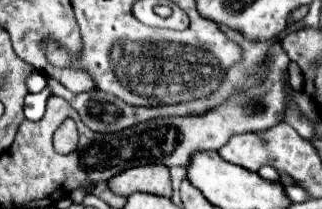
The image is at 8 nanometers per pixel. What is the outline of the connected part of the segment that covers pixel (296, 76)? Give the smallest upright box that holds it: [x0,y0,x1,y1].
[289,61,303,91]

